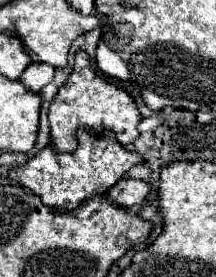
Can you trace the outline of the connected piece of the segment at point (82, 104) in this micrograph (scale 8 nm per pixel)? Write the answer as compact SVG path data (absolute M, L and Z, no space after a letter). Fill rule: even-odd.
M86 52L76 54L76 62L72 68L72 74L64 82L64 86L58 90L50 104L48 112L50 120L50 140L52 148L60 152L74 152L76 150L76 130L86 128L96 136L102 136L104 132L112 130L122 146L134 142L138 138L138 122L142 120L140 110L136 108L134 100L118 86L110 84L102 76L96 74L96 70L90 66L90 58Z

